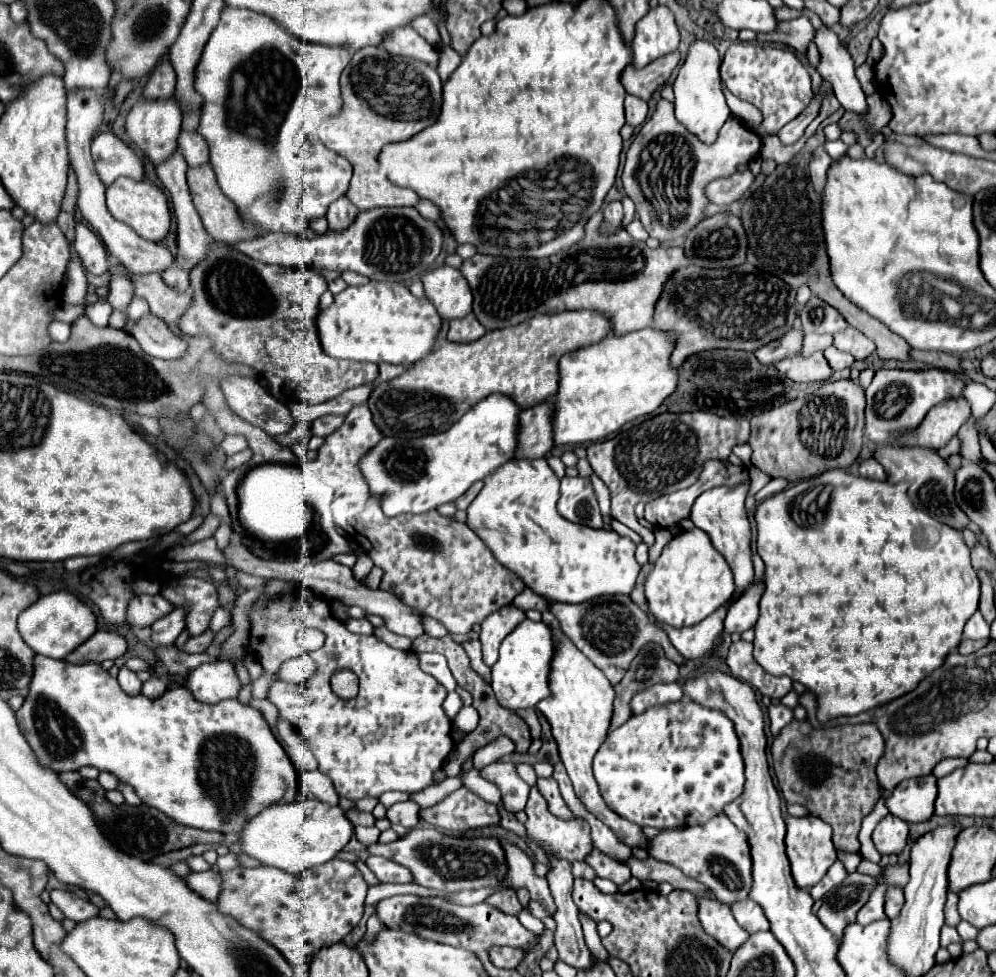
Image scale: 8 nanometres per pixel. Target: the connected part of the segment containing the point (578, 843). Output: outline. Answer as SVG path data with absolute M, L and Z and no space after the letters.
M535 786L531 788L531 794L529 794L529 802L527 802L527 806L525 806L525 812L527 812L527 816L529 816L529 820L525 822L527 834L529 834L547 854L553 854L553 856L557 856L557 858L575 862L575 860L585 860L585 856L593 850L593 842L591 842L591 834L589 834L587 822L581 820L581 818L561 820L561 818L553 816L553 814L547 810L545 798L541 796L541 792L539 792Z

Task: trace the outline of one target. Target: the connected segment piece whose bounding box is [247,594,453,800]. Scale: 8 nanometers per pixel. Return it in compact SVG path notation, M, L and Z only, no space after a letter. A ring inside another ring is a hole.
M285 594L277 600L253 604L247 608L247 616L251 624L247 650L269 674L277 674L279 666L285 660L305 654L305 648L297 640L299 630L317 628L327 636L323 648L319 648L317 652L309 652L311 658L317 662L317 674L309 678L303 686L287 684L281 680L271 682L267 690L267 700L279 708L283 720L289 720L299 730L303 742L319 760L319 770L333 780L339 796L345 796L349 800L359 800L363 796L379 798L387 790L419 792L433 784L433 772L445 764L445 758L453 750L453 726L441 708L447 690L433 676L425 674L419 668L415 652L391 648L377 636L361 636L349 632L345 624L331 614L329 604L313 594L309 594L307 598L299 598L297 594ZM339 668L349 668L359 676L359 694L353 700L337 698L337 694L329 688L329 678Z

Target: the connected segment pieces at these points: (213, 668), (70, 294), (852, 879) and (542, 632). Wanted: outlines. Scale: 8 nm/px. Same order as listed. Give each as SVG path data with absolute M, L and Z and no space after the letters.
M223 660L197 666L187 674L183 686L189 688L191 694L205 704L217 704L227 698L237 698L241 690L235 668Z
M73 250L63 284L63 302L73 306L85 306L85 296L87 296L87 278L81 260L77 258L77 252Z
M855 872L855 874L849 874L831 892L825 894L823 906L819 908L817 916L835 934L839 942L845 926L855 922L855 914L867 902L873 886L875 886L875 880L871 876Z
M523 620L499 648L499 660L491 668L491 686L495 690L497 702L507 710L525 710L533 708L537 702L549 696L549 662L555 654L555 644L551 630L545 622Z

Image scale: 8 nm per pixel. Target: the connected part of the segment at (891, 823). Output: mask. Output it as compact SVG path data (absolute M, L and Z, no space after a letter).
M893 814L885 816L873 832L873 842L881 854L901 854L907 846L907 838L909 824L905 824L901 818Z

